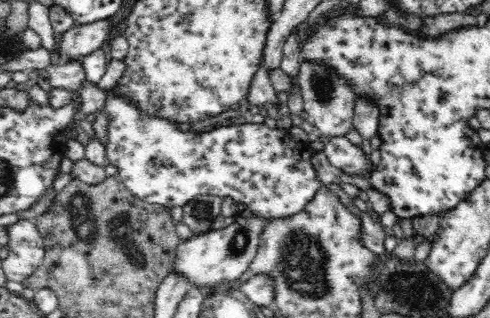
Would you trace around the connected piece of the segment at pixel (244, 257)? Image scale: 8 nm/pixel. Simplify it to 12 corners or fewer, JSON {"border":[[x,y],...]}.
{"border":[[266,220],[182,241],[172,270],[198,290],[234,284]]}

